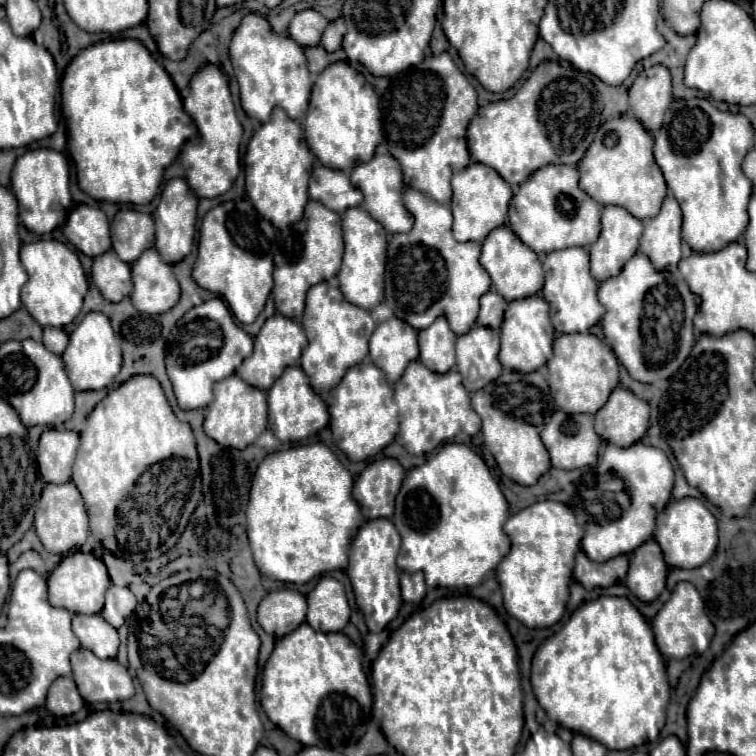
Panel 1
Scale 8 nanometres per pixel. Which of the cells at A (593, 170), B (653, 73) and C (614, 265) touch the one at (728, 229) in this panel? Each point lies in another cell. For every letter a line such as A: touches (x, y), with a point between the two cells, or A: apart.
A: touches (658, 165)
B: touches (664, 115)
C: apart

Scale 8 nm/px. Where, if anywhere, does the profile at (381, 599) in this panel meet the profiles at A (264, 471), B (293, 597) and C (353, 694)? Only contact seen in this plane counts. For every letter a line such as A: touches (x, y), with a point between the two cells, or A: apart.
A: touches (349, 545)
B: apart
C: apart

